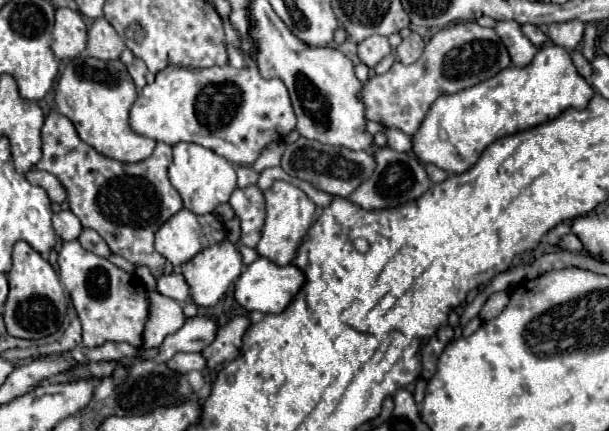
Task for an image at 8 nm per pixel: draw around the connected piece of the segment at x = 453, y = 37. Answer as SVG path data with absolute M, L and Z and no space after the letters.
M477 22L451 24L439 30L425 46L423 56L405 66L395 62L387 74L373 76L359 90L359 100L365 104L365 118L379 122L387 128L397 128L407 136L413 136L423 122L429 106L443 94L455 94L463 88L471 88L483 80L493 78L501 70L509 68L511 60L505 44L493 28L483 28Z

